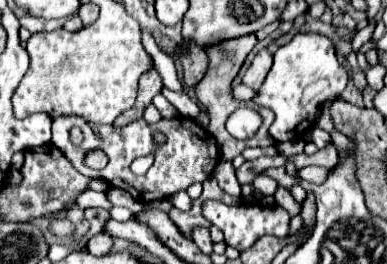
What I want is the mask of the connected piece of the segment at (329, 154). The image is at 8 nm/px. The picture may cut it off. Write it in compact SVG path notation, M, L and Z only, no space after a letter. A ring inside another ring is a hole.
M329 145L323 149L320 149L314 155L306 155L306 159L305 155L306 154L303 152L302 166L317 165L330 170L337 164L338 160L337 149L334 145Z

